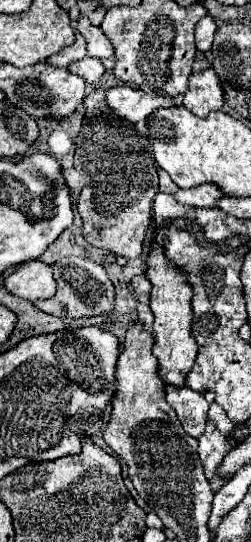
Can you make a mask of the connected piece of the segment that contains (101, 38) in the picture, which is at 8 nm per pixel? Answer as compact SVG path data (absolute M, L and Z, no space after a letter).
M80 16L78 22L76 22L76 28L84 36L84 40L86 40L88 56L94 56L94 58L110 58L114 54L110 40L104 36L104 32L100 28L92 26L88 22L88 18Z

